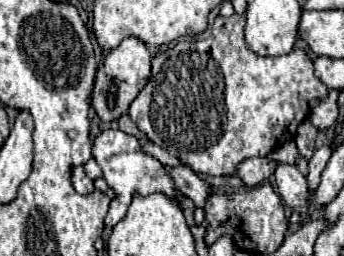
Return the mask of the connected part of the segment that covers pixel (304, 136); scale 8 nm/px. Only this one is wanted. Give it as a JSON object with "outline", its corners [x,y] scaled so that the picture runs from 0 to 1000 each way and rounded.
{"outline":[[[890,465],[866,496],[866,527],[860,527],[860,574],[878,613],[901,621],[901,605],[913,598],[913,543],[919,543],[919,496]]]}

